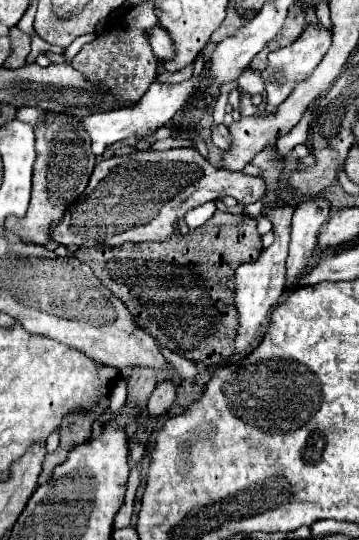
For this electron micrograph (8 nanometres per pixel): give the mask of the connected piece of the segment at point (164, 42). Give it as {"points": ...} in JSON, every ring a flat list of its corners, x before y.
{"points":[[150,28,150,46,160,60,170,60,174,56,174,42,164,28]]}

